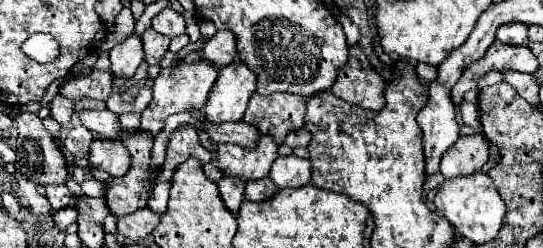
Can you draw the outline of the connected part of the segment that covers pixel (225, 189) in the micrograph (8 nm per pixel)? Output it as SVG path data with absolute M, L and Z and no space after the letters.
M221 178L217 182L219 194L223 198L223 204L227 206L227 210L231 210L231 214L239 212L239 206L243 202L243 192L245 192L245 184L239 178Z

